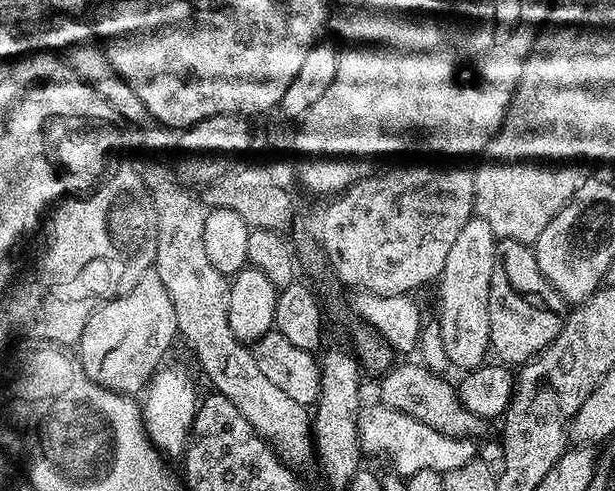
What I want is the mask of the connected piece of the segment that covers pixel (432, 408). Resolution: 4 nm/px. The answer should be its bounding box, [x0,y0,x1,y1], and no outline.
[379,363,483,438]

